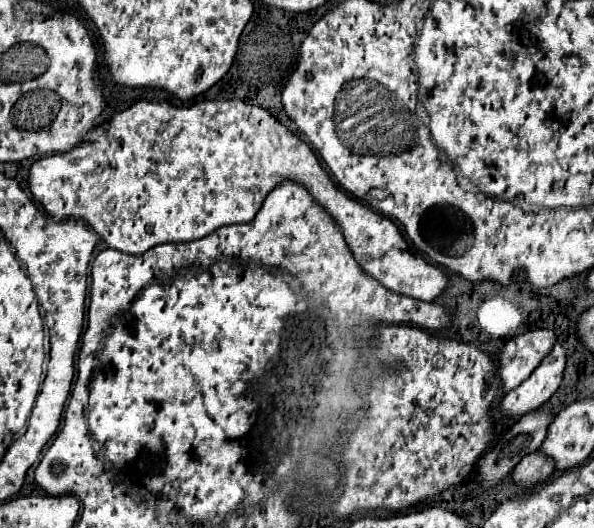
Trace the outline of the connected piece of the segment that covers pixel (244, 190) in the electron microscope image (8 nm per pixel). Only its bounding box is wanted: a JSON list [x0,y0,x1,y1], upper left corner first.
[29,99,445,301]

